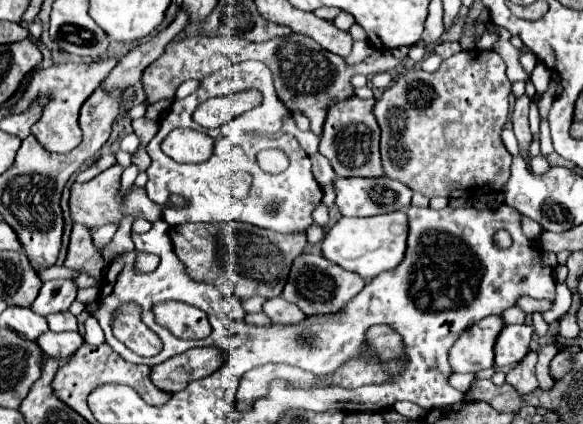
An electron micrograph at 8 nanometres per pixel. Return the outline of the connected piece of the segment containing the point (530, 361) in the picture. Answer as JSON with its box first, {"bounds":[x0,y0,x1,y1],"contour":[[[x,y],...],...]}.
{"bounds":[507,350,537,394],"contour":[[[529,350],[527,356],[507,374],[507,382],[511,386],[515,386],[519,394],[529,394],[537,388],[535,364],[537,364],[537,354],[533,350]]]}

